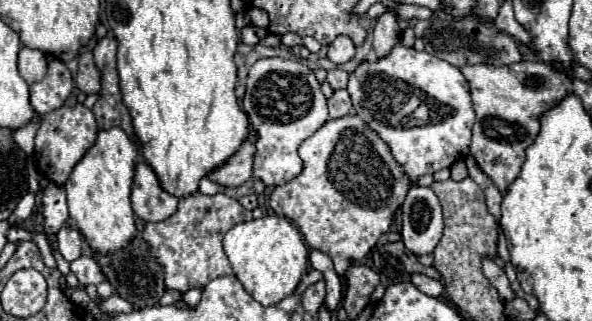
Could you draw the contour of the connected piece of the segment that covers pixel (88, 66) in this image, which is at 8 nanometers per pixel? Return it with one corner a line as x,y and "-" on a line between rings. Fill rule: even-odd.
85,52
79,56
79,72
77,72
77,88
85,94
97,94
99,88
101,88
101,74
99,70
95,68
95,62
93,62
93,54
91,52

